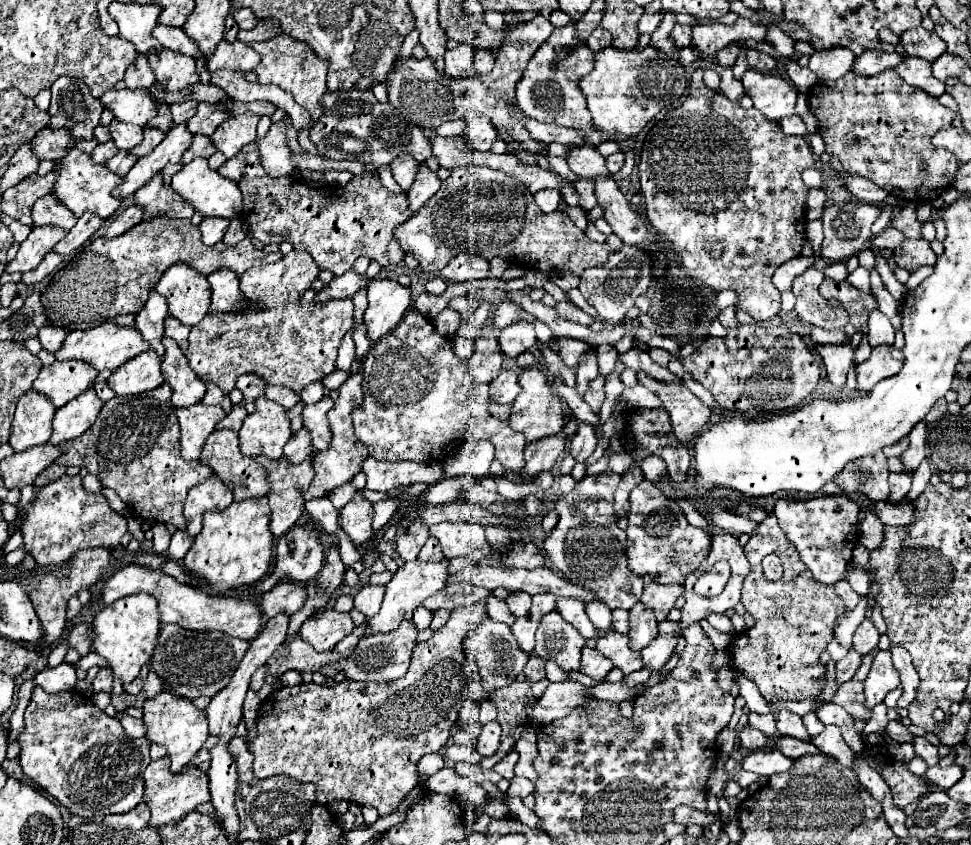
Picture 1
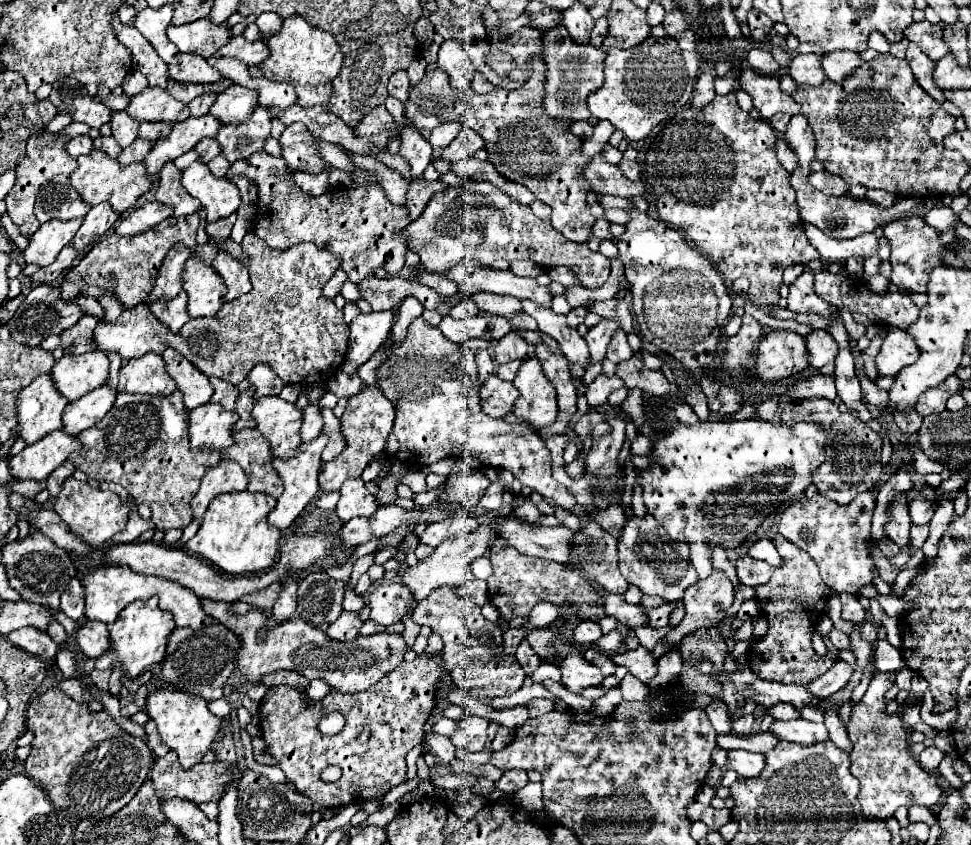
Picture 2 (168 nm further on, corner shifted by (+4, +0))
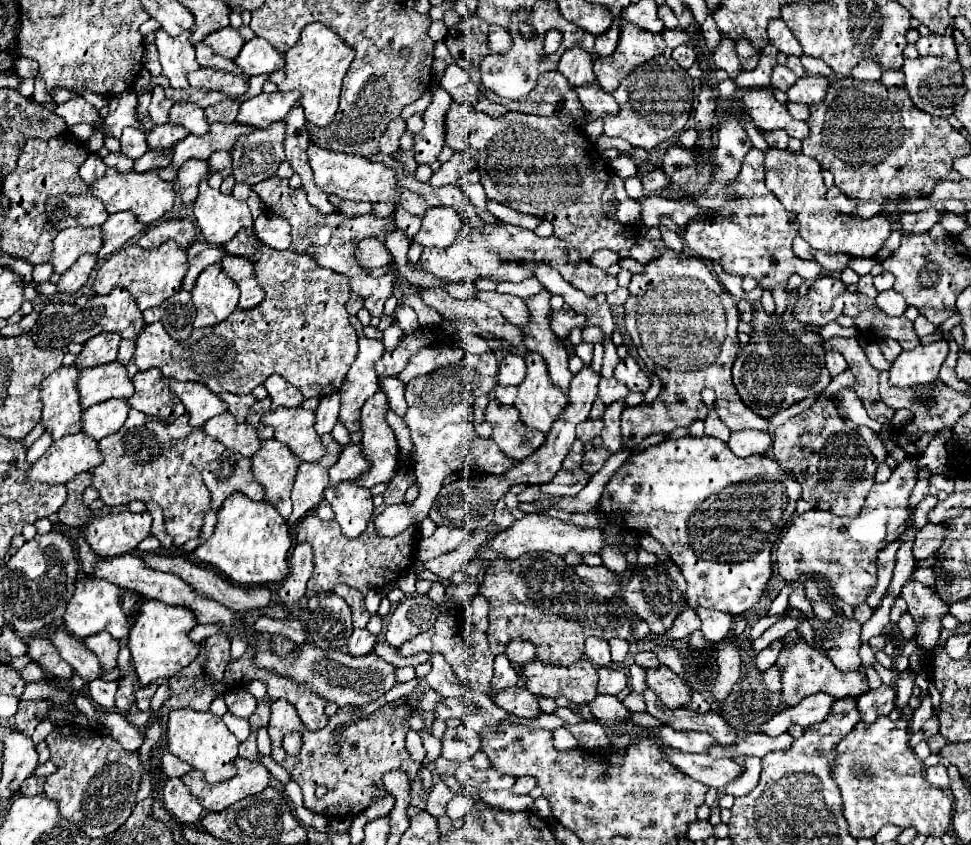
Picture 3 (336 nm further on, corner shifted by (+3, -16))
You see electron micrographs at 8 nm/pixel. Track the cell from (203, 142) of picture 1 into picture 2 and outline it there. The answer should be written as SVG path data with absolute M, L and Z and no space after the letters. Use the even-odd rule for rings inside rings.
M203 138L197 146L195 146L197 154L201 156L201 160L207 164L211 158L215 158L217 154L221 154L221 146L215 138Z

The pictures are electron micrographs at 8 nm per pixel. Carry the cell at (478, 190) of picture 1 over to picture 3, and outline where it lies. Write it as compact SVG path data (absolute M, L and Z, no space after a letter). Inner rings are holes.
M504 222L482 226L462 224L460 236L456 236L454 244L450 244L448 248L424 248L418 268L448 282L474 282L476 278L488 278L494 282L522 282L524 278L534 276L536 268L544 264L550 264L550 268L558 270L566 282L570 282L574 288L582 290L588 296L596 296L600 292L610 294L618 288L614 276L584 262L568 242L556 242L556 236L540 238L520 226L516 228L516 232L512 232L512 228Z

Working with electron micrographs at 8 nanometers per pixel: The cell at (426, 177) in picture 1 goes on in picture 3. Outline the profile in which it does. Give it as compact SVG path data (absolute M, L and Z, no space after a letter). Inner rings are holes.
M428 208L422 218L422 228L414 236L414 242L420 246L448 246L456 240L462 222L452 208Z

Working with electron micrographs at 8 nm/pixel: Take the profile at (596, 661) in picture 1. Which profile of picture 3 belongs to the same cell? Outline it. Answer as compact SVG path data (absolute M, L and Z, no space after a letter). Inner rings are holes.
M604 666L604 668L598 668L596 670L598 672L598 692L602 692L602 694L618 694L618 692L622 692L626 686L628 686L628 676L620 670L620 668L608 668L608 666Z

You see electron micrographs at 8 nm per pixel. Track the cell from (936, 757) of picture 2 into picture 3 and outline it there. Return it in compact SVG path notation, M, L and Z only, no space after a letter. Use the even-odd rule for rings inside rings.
M930 766L926 768L926 780L936 786L936 788L948 788L950 780L948 780L948 774L946 774L946 768L944 766Z

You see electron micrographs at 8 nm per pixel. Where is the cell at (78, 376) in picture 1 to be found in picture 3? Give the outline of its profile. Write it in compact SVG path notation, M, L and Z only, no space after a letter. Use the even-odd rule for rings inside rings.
M118 362L96 368L84 368L78 374L80 406L90 408L110 398L130 398L134 392L132 380L126 376L126 368Z

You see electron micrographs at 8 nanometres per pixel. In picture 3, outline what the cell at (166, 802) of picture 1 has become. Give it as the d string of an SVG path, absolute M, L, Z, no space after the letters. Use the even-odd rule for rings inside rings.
M236 758L236 776L232 776L228 780L208 784L208 782L204 782L204 778L198 770L192 770L192 772L180 776L180 780L184 780L184 784L190 788L192 796L196 796L200 800L200 804L204 806L206 812L220 812L242 798L262 792L268 786L270 774L268 774L266 766L258 760L252 762L252 760Z

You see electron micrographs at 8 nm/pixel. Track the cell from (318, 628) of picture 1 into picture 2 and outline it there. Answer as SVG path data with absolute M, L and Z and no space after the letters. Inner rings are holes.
M343 612L335 624L331 624L327 628L327 634L335 640L341 640L341 642L349 642L349 640L355 640L359 636L359 628L363 626L361 618L357 612Z

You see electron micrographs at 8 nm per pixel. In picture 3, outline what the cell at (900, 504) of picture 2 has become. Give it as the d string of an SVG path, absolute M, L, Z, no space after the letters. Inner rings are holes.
M906 580L902 586L900 596L908 604L908 612L914 616L916 622L920 622L918 630L918 644L924 648L924 652L930 652L940 636L942 624L940 616L948 612L948 606L940 602L940 598L932 592L932 588L926 588L918 580Z

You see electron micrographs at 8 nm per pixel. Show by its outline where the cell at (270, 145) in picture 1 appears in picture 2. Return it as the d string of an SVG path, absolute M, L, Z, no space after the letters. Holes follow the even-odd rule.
M291 124L285 128L281 136L281 146L283 146L283 158L287 166L311 174L319 174L331 168L329 162L325 162L315 146L315 136L307 130L305 124Z

